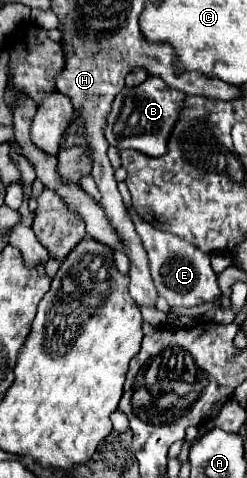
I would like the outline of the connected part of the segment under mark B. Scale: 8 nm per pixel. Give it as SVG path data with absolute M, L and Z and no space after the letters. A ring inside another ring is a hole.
M148 78L140 86L124 88L116 94L112 102L112 110L106 118L104 136L110 146L122 150L132 148L144 152L148 156L162 156L168 152L168 138L172 134L172 126L180 118L180 110L184 108L184 92L166 86L162 78Z

